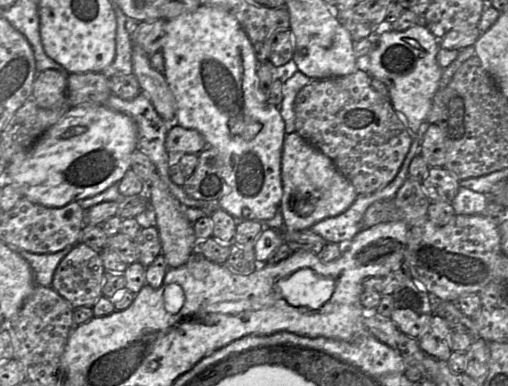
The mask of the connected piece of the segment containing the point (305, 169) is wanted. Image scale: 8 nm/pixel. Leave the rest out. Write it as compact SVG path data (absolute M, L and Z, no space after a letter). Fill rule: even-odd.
M297 132L286 134L281 160L283 196L280 210L287 231L310 229L323 219L345 212L358 194L333 161Z

